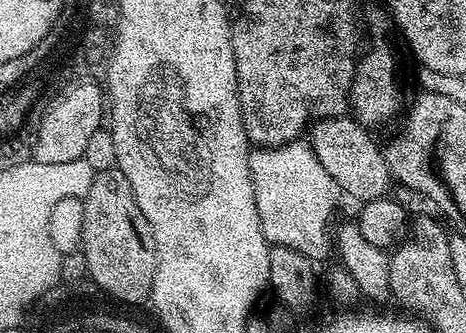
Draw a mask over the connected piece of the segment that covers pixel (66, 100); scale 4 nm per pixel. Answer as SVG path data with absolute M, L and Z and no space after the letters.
M100 84L77 85L66 88L64 95L48 109L35 131L34 162L61 165L61 161L77 161L88 154L91 138L105 123L105 93Z

